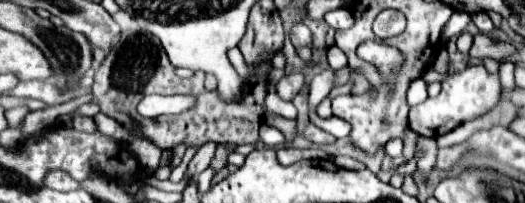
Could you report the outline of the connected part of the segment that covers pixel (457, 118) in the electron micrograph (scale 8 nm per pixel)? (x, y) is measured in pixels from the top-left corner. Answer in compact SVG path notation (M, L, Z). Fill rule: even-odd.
M468 66L462 72L446 76L442 82L442 92L436 98L428 98L426 102L410 108L410 130L422 136L438 136L438 128L442 128L442 134L454 130L466 120L472 120L480 116L482 112L490 110L494 102L498 102L498 90L500 90L500 78L498 74L490 74L484 66Z

